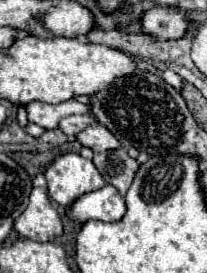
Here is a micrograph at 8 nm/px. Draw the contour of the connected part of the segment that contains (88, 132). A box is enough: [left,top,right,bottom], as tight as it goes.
[77,125,121,153]

